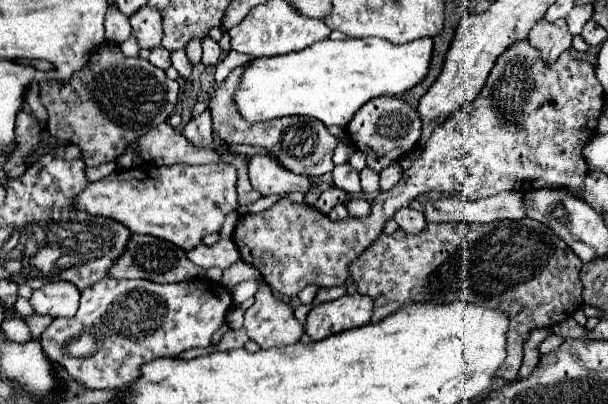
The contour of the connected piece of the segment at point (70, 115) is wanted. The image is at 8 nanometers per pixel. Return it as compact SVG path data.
M103 42L99 52L91 56L89 66L81 72L75 72L67 86L61 86L53 80L41 82L39 98L49 114L49 134L61 142L77 144L81 148L85 164L93 168L117 160L123 154L123 150L127 150L133 144L133 140L139 140L139 136L145 136L151 128L163 124L173 114L175 104L179 100L179 84L175 80L169 80L167 74L155 68L149 60L143 60L139 56L127 58L121 54L119 44Z

